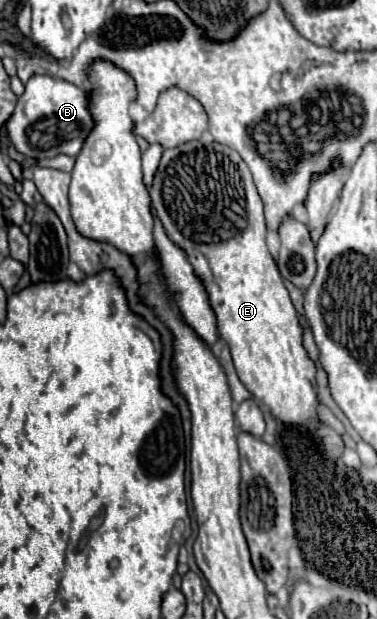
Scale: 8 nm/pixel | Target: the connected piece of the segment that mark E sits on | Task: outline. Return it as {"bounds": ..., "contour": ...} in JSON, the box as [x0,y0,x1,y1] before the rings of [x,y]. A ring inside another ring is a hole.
{"bounds":[150,140,318,428],"contour":[[[192,140],[192,142],[186,142],[186,144],[180,144],[180,146],[174,146],[174,148],[168,148],[164,150],[162,154],[162,160],[160,160],[160,166],[154,174],[154,180],[152,180],[152,186],[150,186],[150,198],[152,198],[152,204],[154,204],[154,210],[156,210],[156,216],[160,218],[168,238],[186,252],[186,258],[188,262],[192,264],[194,268],[194,274],[198,276],[198,280],[204,284],[206,288],[206,296],[208,296],[208,302],[210,302],[210,308],[214,310],[214,316],[216,316],[216,324],[218,324],[218,332],[220,336],[230,344],[230,354],[232,354],[232,360],[234,360],[234,368],[242,380],[242,384],[250,390],[250,394],[260,402],[264,404],[266,408],[270,408],[270,412],[280,418],[284,424],[296,424],[296,426],[310,426],[310,428],[316,428],[318,426],[318,418],[316,418],[316,382],[314,382],[314,376],[316,376],[316,366],[314,362],[308,358],[304,346],[302,346],[302,328],[300,328],[300,322],[296,318],[296,310],[292,306],[292,300],[288,296],[288,290],[282,282],[282,276],[276,268],[276,262],[272,260],[270,252],[268,252],[268,246],[266,246],[266,222],[264,222],[264,208],[262,208],[262,200],[256,192],[256,186],[252,182],[252,176],[250,176],[250,170],[248,166],[244,164],[244,160],[238,156],[238,152],[234,152],[232,148],[228,146],[222,146],[218,142],[204,142],[204,140]],[[208,236],[230,236],[228,240],[214,240],[208,244]]]}

